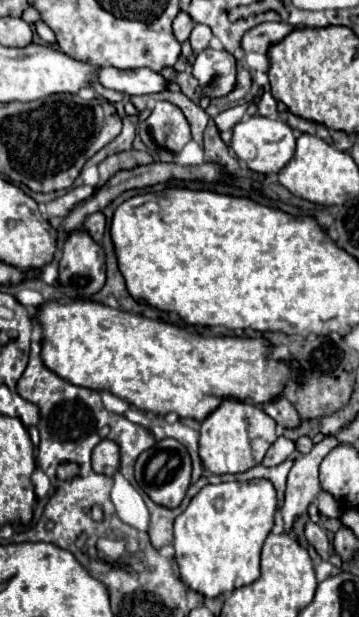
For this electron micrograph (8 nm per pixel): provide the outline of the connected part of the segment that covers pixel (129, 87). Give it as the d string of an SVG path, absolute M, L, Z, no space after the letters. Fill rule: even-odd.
M101 68L99 82L105 88L125 92L125 94L155 94L167 88L167 80L149 68L139 70L119 70L119 68Z

